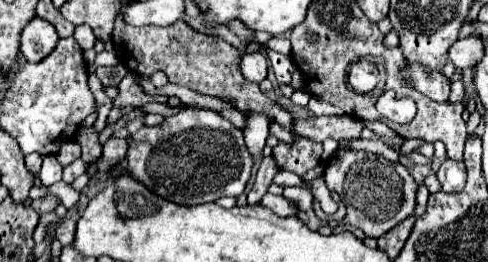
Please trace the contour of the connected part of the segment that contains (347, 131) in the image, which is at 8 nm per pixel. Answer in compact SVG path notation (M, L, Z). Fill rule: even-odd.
M310 117L310 119L294 119L292 133L322 143L324 139L334 141L350 141L358 139L362 131L362 121L354 117Z

